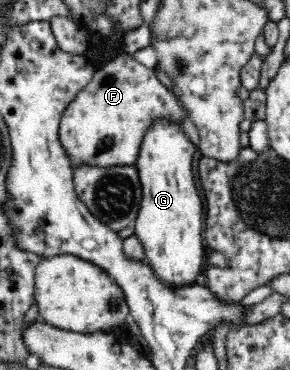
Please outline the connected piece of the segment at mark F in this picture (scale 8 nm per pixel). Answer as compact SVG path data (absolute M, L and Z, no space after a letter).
M129 53L98 69L89 84L65 108L59 126L59 141L69 155L73 170L81 165L115 167L136 164L147 128L155 118L166 116L180 122L182 101L159 81L154 69L136 62Z

